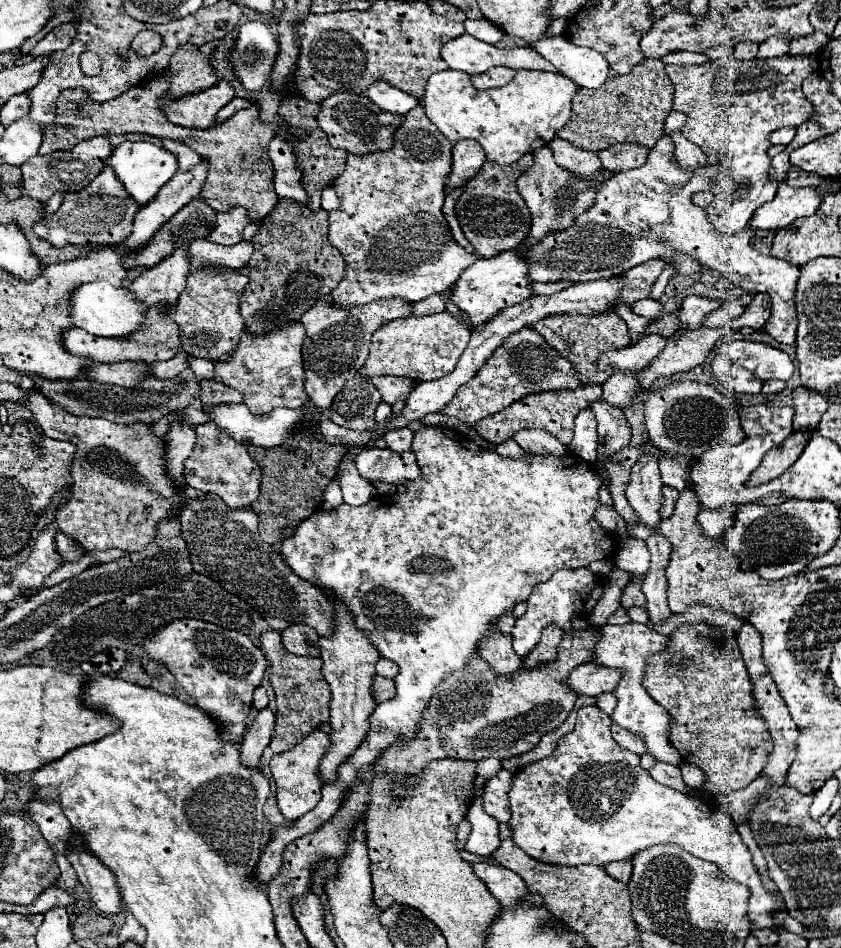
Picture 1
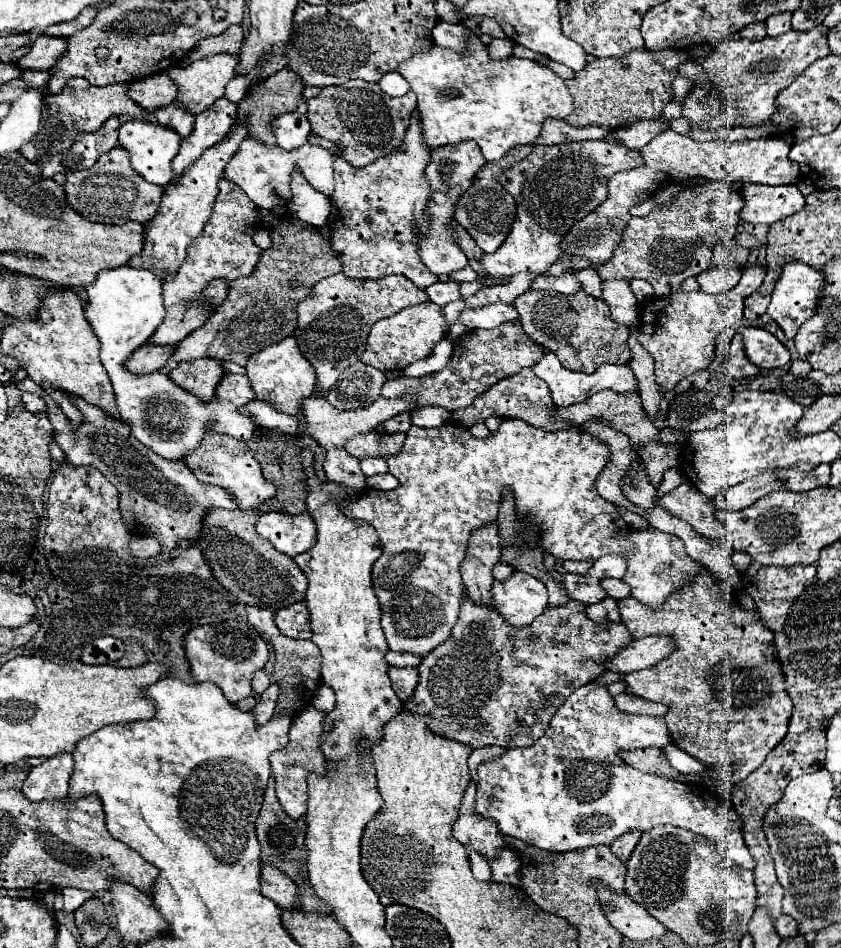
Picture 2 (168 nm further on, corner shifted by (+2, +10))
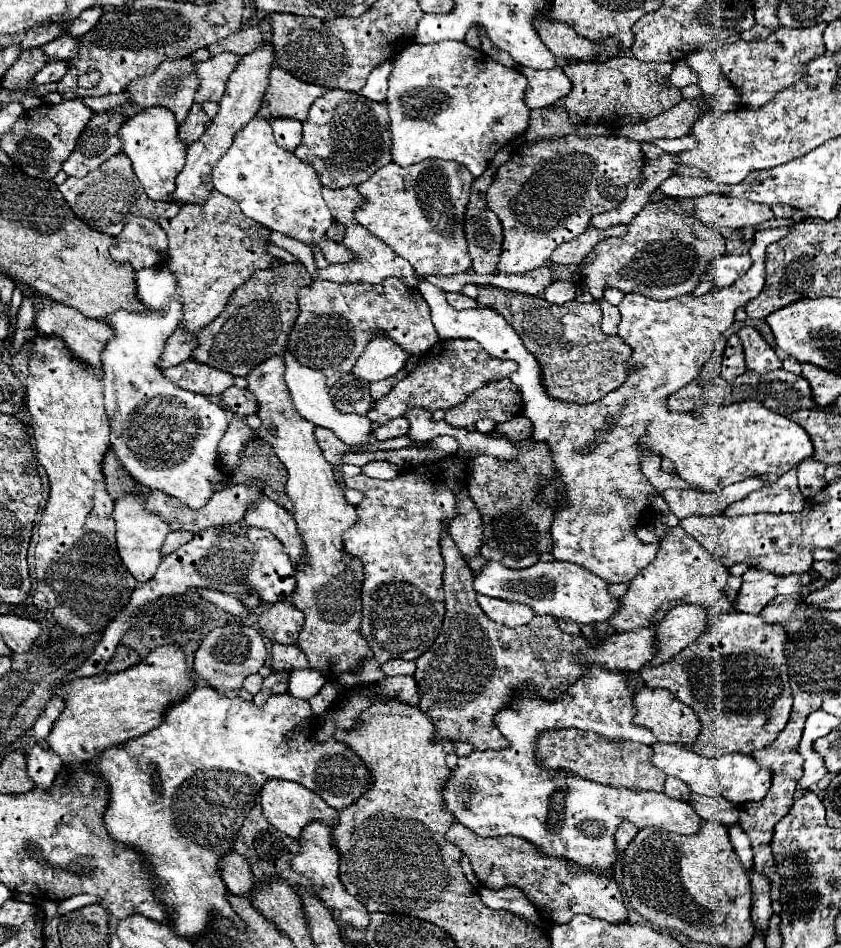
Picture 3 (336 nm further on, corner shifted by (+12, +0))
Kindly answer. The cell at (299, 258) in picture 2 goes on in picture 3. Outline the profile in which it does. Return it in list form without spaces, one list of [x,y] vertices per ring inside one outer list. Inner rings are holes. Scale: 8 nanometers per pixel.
[[[282,262],[276,264],[274,270],[258,270],[248,282],[234,290],[220,316],[196,334],[200,346],[194,350],[192,358],[234,376],[248,376],[254,366],[284,352],[290,328],[300,312],[298,290],[310,286],[310,282],[310,274],[302,264]]]

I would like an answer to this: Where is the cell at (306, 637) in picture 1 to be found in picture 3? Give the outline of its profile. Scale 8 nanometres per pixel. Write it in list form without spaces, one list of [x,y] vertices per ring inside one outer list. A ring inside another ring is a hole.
[[[280,600],[260,614],[260,628],[264,636],[280,644],[296,644],[302,622],[302,612],[288,600]]]

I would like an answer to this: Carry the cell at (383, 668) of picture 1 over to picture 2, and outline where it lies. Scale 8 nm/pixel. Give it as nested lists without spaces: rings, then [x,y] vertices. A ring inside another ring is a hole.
[[[388,650],[386,652],[386,662],[390,666],[400,666],[400,668],[406,668],[406,666],[418,666],[422,658],[414,656],[414,654],[404,654],[404,652],[392,652]]]

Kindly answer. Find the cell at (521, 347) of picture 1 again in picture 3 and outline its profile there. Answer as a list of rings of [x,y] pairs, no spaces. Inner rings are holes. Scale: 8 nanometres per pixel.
[[[440,340],[436,346],[432,346],[416,364],[416,368],[396,386],[388,392],[388,396],[380,398],[374,406],[374,410],[368,412],[368,418],[374,424],[386,424],[392,418],[404,416],[406,410],[412,406],[426,408],[430,412],[434,410],[448,410],[464,402],[466,394],[478,390],[480,386],[492,382],[492,380],[502,380],[504,376],[508,378],[518,364],[514,360],[500,360],[490,356],[478,342],[474,340]]]

